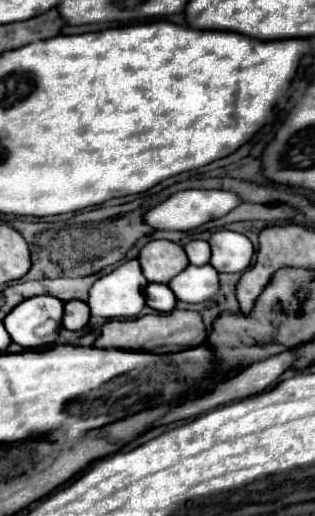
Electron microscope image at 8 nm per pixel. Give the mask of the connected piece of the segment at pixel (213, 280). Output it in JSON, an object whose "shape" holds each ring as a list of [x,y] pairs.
{"shape":[[[189,265],[167,285],[177,295],[177,301],[201,303],[219,291],[219,277],[211,265]]]}

